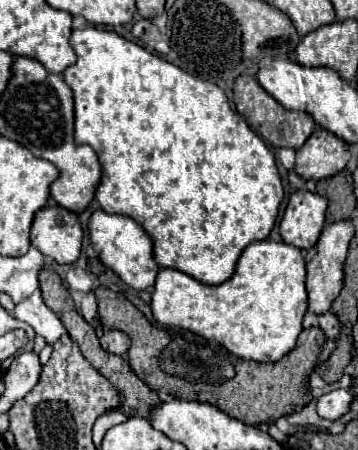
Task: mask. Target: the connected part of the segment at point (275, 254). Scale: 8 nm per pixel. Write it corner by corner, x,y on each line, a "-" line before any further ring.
257,241
251,243
241,253
233,277
221,285
203,285
181,271
161,269
155,281
151,309
159,325
179,327
193,331
205,339
215,339
227,351
231,351
241,359
251,359
257,363
275,363
295,349
297,337
303,331
303,317
307,313
305,259
301,251
293,245
275,241

